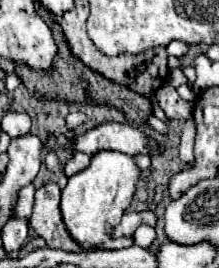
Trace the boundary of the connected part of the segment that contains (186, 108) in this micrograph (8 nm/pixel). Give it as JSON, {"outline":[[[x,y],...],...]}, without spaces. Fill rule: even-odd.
{"outline":[[[169,83],[163,85],[163,87],[155,93],[155,97],[157,97],[161,109],[165,111],[167,119],[171,119],[171,121],[177,119],[177,121],[181,121],[181,119],[189,119],[189,117],[191,117],[193,105],[185,103],[185,101],[179,97],[179,93],[175,91],[175,87],[171,87]]]}

